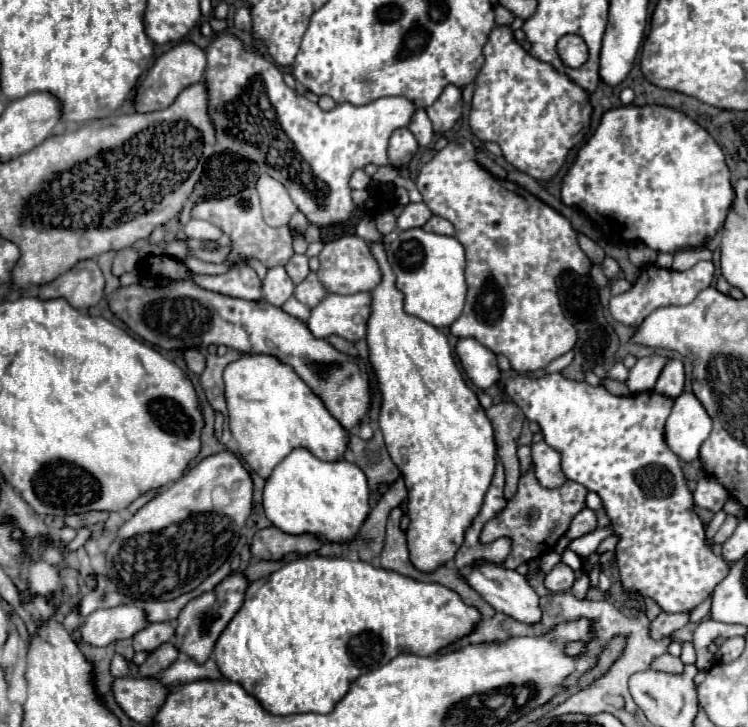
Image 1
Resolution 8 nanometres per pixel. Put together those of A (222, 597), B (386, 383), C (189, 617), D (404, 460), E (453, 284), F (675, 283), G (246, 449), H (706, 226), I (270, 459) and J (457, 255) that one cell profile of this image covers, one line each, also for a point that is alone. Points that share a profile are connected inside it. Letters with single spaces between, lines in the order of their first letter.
A C
B D
E J
F
G I
H

